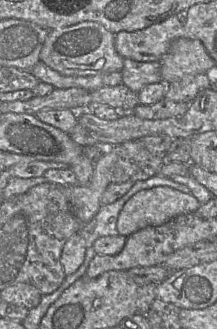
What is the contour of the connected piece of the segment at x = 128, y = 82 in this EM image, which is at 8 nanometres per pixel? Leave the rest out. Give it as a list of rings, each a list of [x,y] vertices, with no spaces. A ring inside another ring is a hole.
[[[124,58],[123,64],[122,83],[137,94],[144,86],[162,81],[159,61],[139,62]]]

